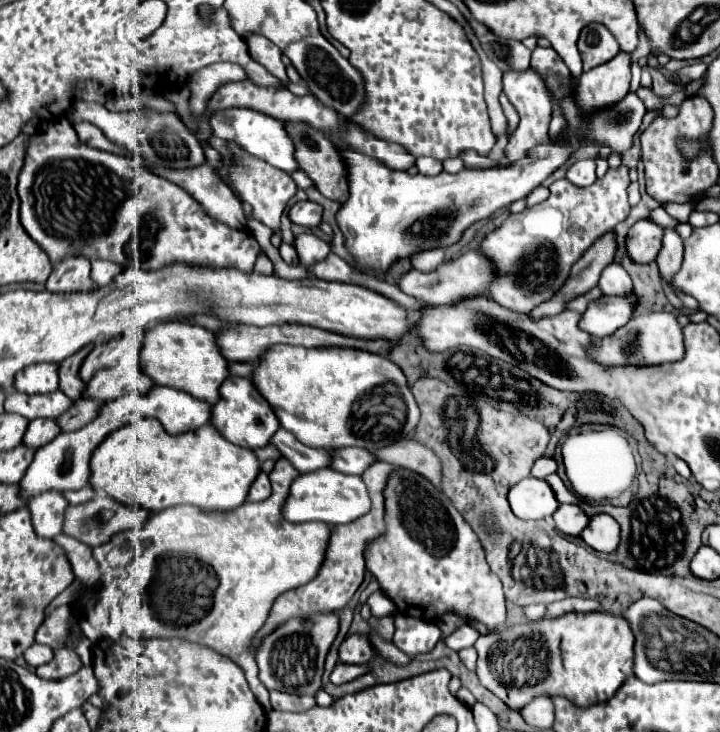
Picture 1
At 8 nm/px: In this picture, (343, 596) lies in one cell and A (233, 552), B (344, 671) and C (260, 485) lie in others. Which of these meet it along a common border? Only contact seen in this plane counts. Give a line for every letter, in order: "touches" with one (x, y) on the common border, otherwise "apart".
A: touches (292, 589)
B: apart
C: apart

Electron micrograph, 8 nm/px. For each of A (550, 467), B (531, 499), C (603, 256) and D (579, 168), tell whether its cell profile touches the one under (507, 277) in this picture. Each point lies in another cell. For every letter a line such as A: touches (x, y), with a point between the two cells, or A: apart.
A: apart
B: apart
C: touches (570, 271)
D: touches (579, 186)

